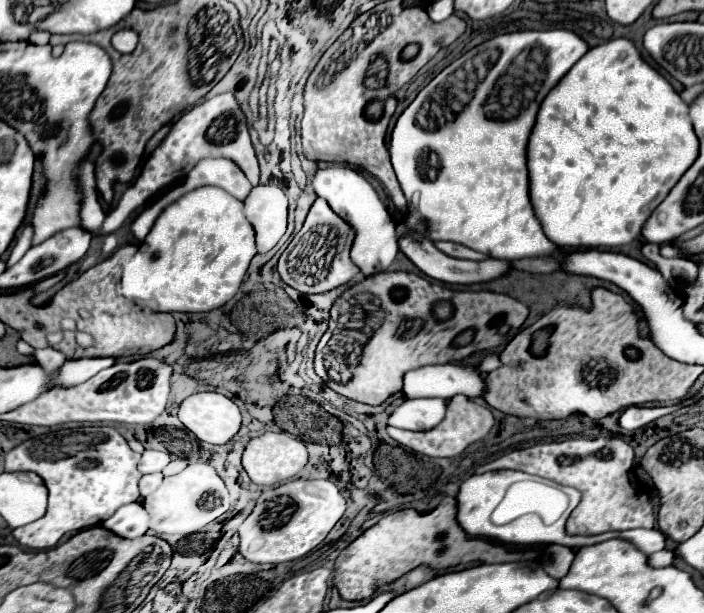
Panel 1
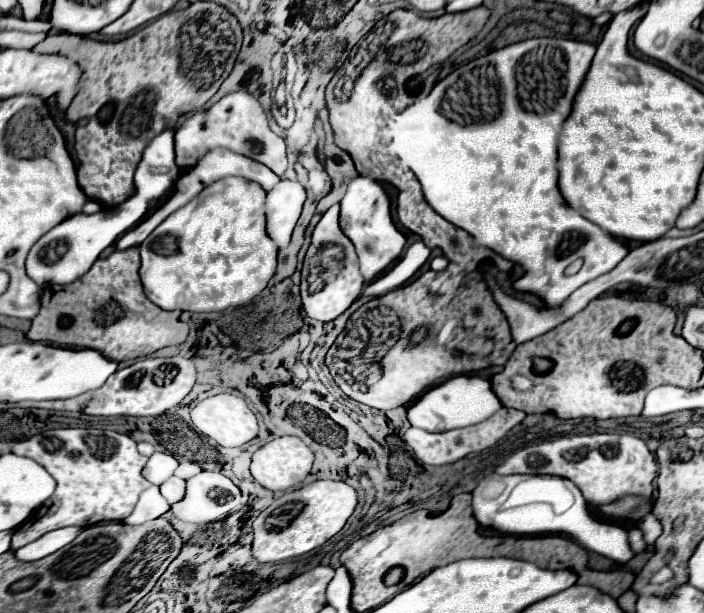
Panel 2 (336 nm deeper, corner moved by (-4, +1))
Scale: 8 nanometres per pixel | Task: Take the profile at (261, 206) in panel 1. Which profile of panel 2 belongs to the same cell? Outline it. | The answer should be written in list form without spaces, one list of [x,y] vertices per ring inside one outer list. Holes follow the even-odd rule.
[[[290,181],[292,185],[276,185],[274,191],[268,191],[266,197],[266,219],[268,219],[268,235],[276,241],[276,245],[288,247],[296,221],[302,213],[302,205],[306,201],[306,191],[298,181]]]

